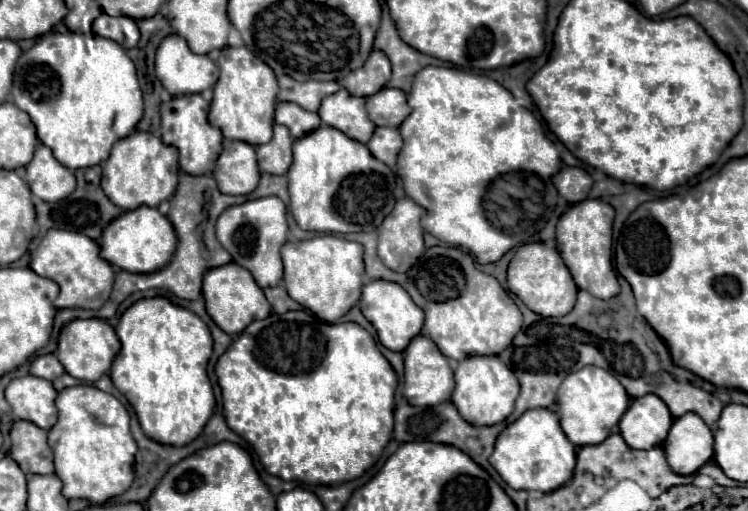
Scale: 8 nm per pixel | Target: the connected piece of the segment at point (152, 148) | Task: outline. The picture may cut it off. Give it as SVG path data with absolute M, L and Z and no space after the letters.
M132 132L112 146L110 158L102 164L102 190L122 210L134 210L142 204L158 206L168 200L178 184L178 152L162 144L152 132Z

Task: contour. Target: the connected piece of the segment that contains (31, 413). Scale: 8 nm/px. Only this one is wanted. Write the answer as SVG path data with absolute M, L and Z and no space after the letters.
M30 374L14 378L6 386L6 400L12 406L14 414L22 420L34 422L44 430L50 430L56 424L58 410L54 406L54 398L56 390L52 382Z

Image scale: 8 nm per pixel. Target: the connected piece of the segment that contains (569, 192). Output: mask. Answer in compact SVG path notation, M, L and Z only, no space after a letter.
M562 166L558 172L558 180L554 180L554 184L558 184L558 194L562 198L566 198L570 204L576 204L586 200L592 186L592 178L582 168Z

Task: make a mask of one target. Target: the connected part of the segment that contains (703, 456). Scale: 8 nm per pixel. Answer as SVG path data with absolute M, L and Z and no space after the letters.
M688 412L686 416L680 416L674 420L664 442L670 468L682 476L694 474L712 458L712 442L712 430L698 420L698 414Z

